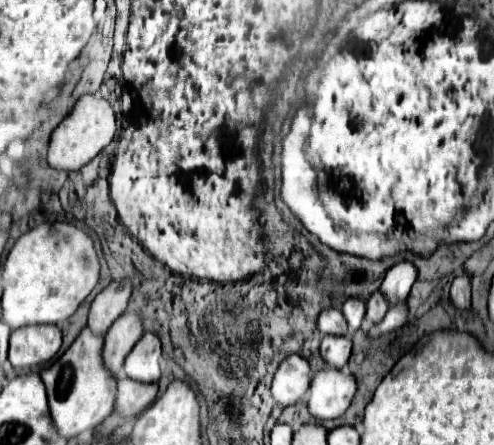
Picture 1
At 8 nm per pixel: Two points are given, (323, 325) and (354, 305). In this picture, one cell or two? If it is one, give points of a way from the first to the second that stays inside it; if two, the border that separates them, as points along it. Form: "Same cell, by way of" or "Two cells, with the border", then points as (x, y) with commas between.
Two cells, with the border (339, 307), (342, 311), (342, 314), (344, 315), (344, 318), (346, 319), (350, 335)

